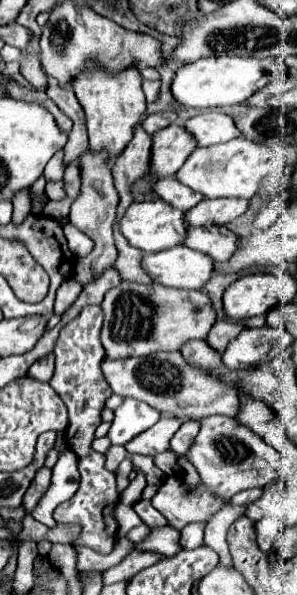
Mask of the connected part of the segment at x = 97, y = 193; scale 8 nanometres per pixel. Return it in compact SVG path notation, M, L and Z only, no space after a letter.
M87 149L79 159L79 169L81 169L81 193L71 205L69 221L77 229L81 229L85 235L89 235L95 243L93 253L89 253L87 257L79 257L75 261L75 267L73 267L73 277L81 285L85 285L97 273L111 267L117 259L117 249L115 249L115 241L113 241L113 221L115 221L115 209L117 209L117 203L119 203L119 195L113 187L109 153L93 153L91 149Z

